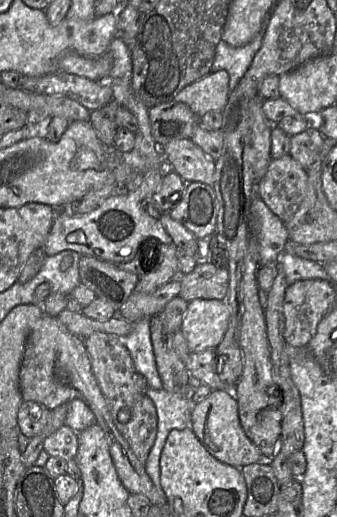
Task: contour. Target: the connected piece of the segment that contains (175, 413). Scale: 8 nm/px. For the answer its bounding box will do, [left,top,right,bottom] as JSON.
[144,388,194,491]

